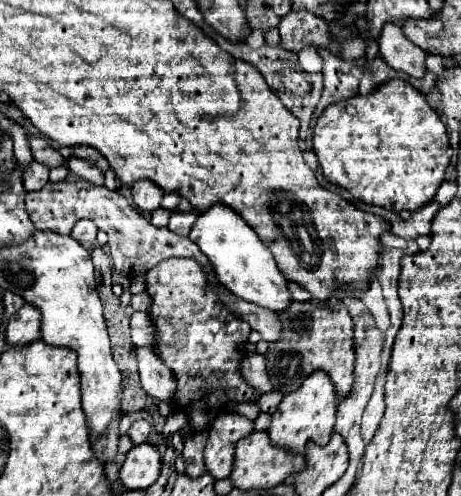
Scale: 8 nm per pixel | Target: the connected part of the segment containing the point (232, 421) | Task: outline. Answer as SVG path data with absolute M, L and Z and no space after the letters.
M221 411L209 427L209 439L205 445L205 467L215 479L231 475L235 443L253 431L253 421L237 411Z

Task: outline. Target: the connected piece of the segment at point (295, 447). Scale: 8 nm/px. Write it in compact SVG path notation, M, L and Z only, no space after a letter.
M313 371L305 379L305 383L283 397L279 403L277 411L273 413L273 421L269 427L269 437L275 445L291 449L291 451L301 451L305 453L305 443L315 441L317 445L325 445L333 433L333 423L335 423L335 411L337 411L337 391L333 391L333 383L329 375L323 371Z

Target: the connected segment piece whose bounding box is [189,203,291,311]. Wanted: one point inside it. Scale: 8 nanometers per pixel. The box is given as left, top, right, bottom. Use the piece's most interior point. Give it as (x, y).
(243, 264)

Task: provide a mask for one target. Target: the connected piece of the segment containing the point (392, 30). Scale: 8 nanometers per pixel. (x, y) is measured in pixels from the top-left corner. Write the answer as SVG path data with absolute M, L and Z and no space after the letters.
M385 23L379 35L379 53L395 71L403 71L411 77L425 75L425 51L413 45L399 25Z

